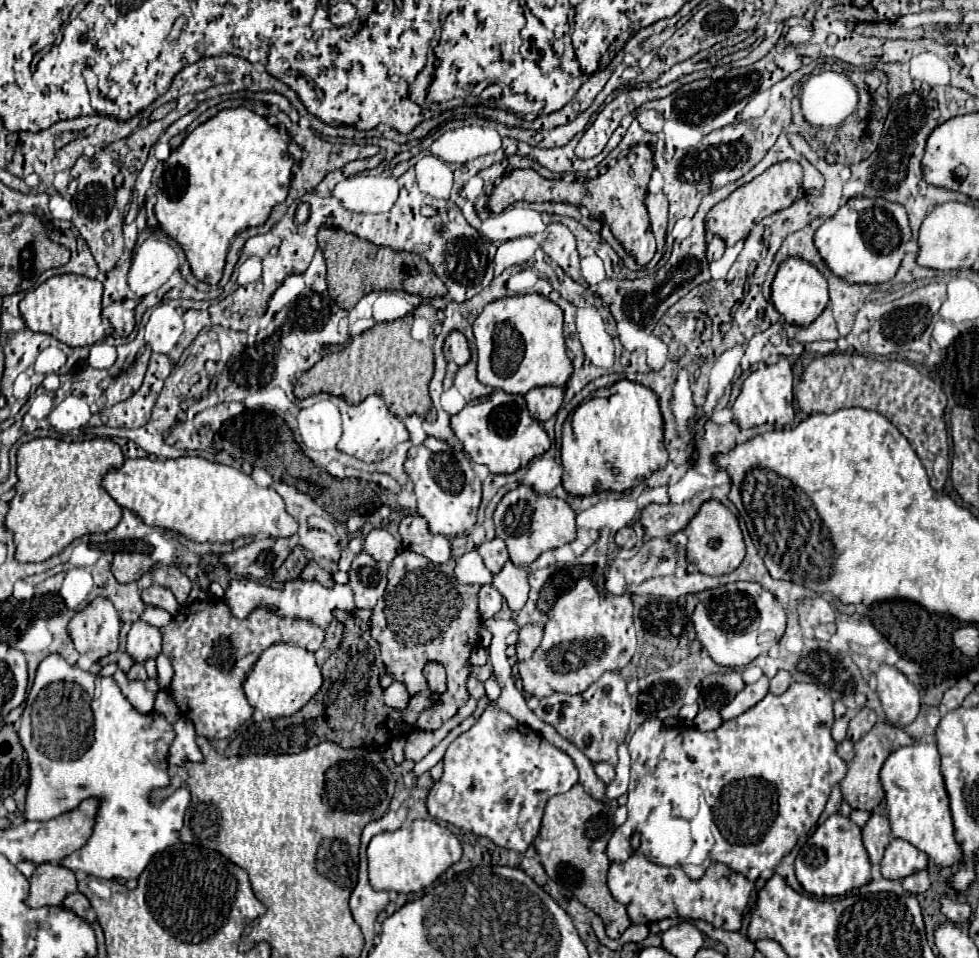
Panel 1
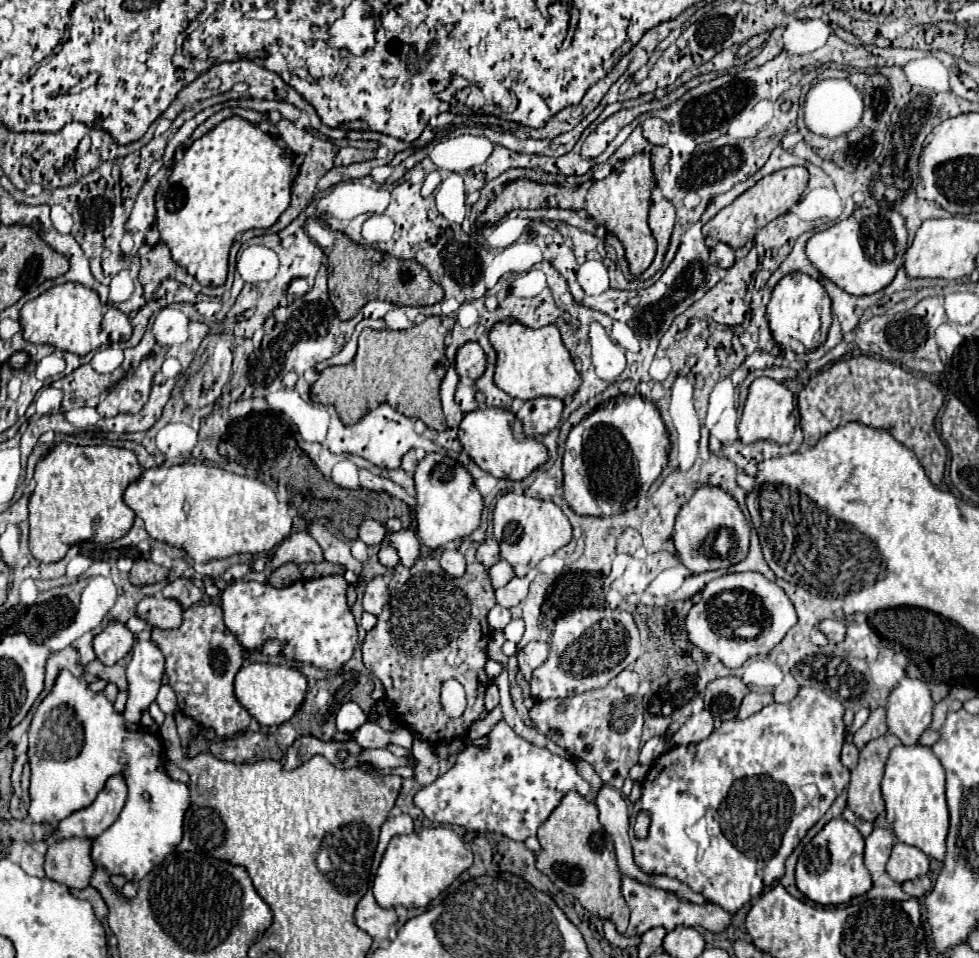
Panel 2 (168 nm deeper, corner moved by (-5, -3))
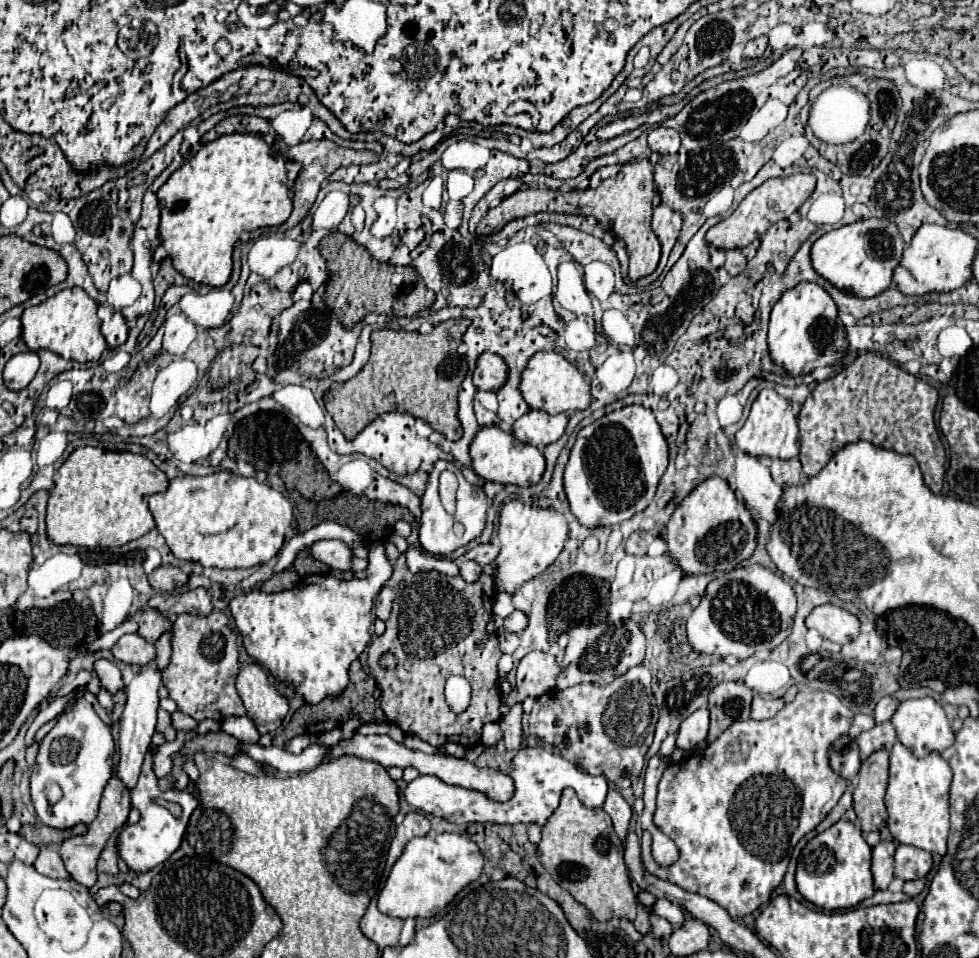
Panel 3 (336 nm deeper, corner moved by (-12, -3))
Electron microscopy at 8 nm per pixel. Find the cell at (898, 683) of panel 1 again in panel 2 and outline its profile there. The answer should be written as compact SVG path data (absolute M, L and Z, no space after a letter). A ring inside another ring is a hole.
M902 678L890 692L886 704L888 732L898 736L904 746L918 744L918 738L932 722L932 696L922 680Z

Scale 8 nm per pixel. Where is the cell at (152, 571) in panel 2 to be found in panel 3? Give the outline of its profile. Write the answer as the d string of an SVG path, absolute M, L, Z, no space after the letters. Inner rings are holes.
M163 564L159 568L155 568L153 572L147 574L151 588L155 590L163 590L163 592L171 592L175 586L181 586L187 582L187 576L181 568L171 566L171 564Z

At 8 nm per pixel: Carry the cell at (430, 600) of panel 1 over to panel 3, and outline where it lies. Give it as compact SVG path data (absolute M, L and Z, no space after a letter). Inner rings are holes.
M437 570L419 572L399 586L387 630L379 638L373 638L367 662L371 676L383 688L381 708L385 718L405 734L415 734L435 748L447 742L471 748L481 742L483 724L501 718L497 676L497 660L501 658L499 638L487 636L495 594L491 578L485 582L483 576L469 584L461 576L447 576ZM387 652L397 658L393 670L381 666L381 656ZM453 674L465 676L473 686L471 706L463 714L447 714L443 684Z

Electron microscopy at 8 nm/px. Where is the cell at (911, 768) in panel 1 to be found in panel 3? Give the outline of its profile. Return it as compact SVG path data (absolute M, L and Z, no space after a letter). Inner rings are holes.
M895 744L891 750L889 768L889 788L885 794L885 806L889 812L887 828L899 844L917 846L931 854L943 856L947 852L949 836L949 786L951 786L951 766L941 758L941 754L931 752L923 758L913 756L903 744Z

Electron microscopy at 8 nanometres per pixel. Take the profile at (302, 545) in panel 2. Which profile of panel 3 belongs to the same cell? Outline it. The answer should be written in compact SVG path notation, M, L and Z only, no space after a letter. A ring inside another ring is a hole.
M317 540L309 546L309 556L337 570L351 570L351 550L341 540Z

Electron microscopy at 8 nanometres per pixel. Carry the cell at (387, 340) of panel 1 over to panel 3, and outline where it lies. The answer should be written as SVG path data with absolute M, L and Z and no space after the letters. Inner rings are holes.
M451 318L433 326L429 334L373 330L369 362L357 376L329 390L323 398L345 438L353 440L379 414L401 410L425 420L445 438L459 440L463 430L457 420L457 390L467 374L467 362L457 356L457 346L469 324L465 318Z

